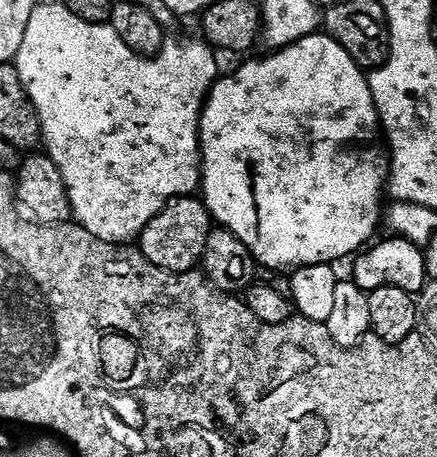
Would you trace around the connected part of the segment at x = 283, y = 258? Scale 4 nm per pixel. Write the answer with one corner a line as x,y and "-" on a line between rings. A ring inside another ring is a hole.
316,33
305,37
301,41
297,41
291,47
284,47
278,53
271,53
268,59
259,59
256,63
247,63
240,69
236,75
231,75
220,78
211,90
206,99
206,104
203,106
203,116
200,119
200,143
202,145
202,184
201,184
201,198
207,205
207,210
210,211
212,220
222,230
232,231
241,241
245,241
245,245
254,256
256,264
260,268
275,267
271,269
287,269
283,267
291,267
290,269
298,269
300,267
312,267
313,265
321,265
322,263
328,265
338,264
338,259
350,260
356,253
362,252
376,238
375,230
378,229
379,223
381,227
381,211
379,215
379,206
383,203
383,195
385,199
385,159
378,155
375,151
362,151
361,148
366,143
371,143
375,139
375,134
380,134
381,122
379,120
379,110
375,107
375,98
371,92
370,78
365,74
364,68
357,65
357,61
353,61
353,57
349,57
349,53
345,53
345,49
340,45
332,35
326,33

